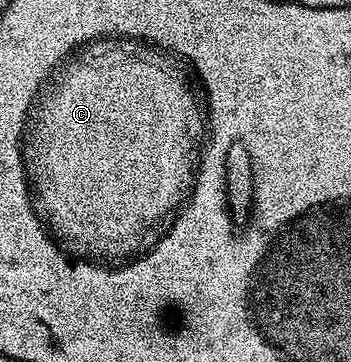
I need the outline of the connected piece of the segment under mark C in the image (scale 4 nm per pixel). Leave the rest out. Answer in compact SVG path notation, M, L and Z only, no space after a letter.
M125 36L99 38L98 41L88 42L81 47L57 71L58 82L51 81L48 89L41 95L36 106L36 113L32 118L32 125L24 138L22 159L26 162L26 177L30 183L34 209L37 210L46 229L50 231L50 237L70 257L99 264L125 264L145 254L146 251L153 250L154 245L169 229L173 216L189 197L194 186L200 155L204 149L204 139L208 134L208 118L204 113L203 103L202 106L198 103L198 98L194 95L185 72L177 64L179 65L169 53L139 42L136 38Z

